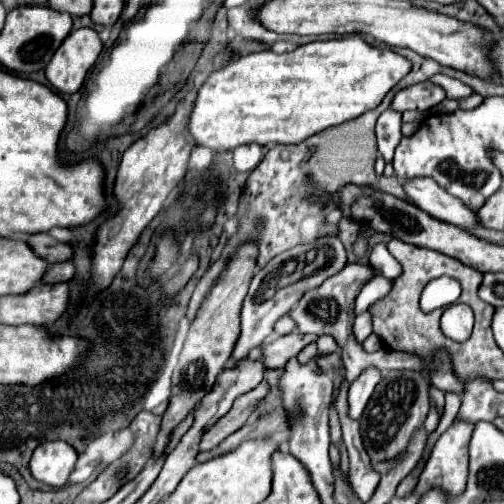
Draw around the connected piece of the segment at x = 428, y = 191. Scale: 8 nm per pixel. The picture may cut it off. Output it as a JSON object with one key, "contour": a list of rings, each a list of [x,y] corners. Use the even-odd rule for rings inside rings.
{"contour":[[[419,176],[405,180],[403,190],[407,194],[407,200],[427,214],[461,228],[475,226],[475,212],[469,210],[459,198],[447,194],[433,178]]]}

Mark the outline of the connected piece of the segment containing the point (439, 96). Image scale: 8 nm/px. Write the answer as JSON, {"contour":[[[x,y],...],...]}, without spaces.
{"contour":[[[421,82],[421,84],[413,84],[413,86],[407,86],[407,88],[399,90],[393,96],[391,110],[397,110],[397,112],[405,112],[405,110],[425,112],[425,110],[437,106],[443,100],[445,100],[443,88],[433,86],[431,82]]]}

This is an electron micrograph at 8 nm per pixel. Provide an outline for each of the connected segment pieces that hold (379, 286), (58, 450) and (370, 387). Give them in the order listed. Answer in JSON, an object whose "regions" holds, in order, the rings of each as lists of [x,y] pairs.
{"regions":[[[[377,276],[377,278],[369,280],[369,282],[361,288],[361,292],[359,292],[359,296],[357,296],[357,302],[355,302],[355,308],[353,308],[355,316],[359,316],[361,312],[365,312],[365,310],[373,304],[373,300],[379,300],[379,296],[385,296],[387,290],[389,290],[387,286],[391,286],[391,280],[387,280],[387,278],[383,278],[383,276]]],[[[63,440],[47,442],[35,448],[29,460],[29,470],[35,480],[53,488],[61,488],[63,484],[67,484],[75,460],[77,460],[77,452],[71,444]]],[[[369,368],[367,372],[363,372],[363,376],[359,376],[359,380],[351,382],[349,404],[351,404],[351,416],[355,416],[355,420],[361,418],[361,414],[371,398],[371,392],[375,390],[379,380],[381,380],[381,372],[375,372],[375,368]]]]}

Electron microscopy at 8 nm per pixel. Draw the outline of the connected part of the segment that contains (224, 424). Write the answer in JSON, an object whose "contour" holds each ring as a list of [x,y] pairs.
{"contour":[[[263,380],[263,382],[261,382],[259,386],[255,386],[251,392],[239,396],[239,398],[233,402],[231,410],[229,410],[225,416],[221,416],[221,418],[203,434],[203,438],[201,438],[201,442],[199,442],[199,452],[209,452],[209,450],[213,450],[213,448],[219,446],[229,434],[237,432],[237,430],[247,422],[247,418],[251,416],[255,404],[267,394],[267,390],[269,390],[269,386],[267,386],[267,382]]]}

